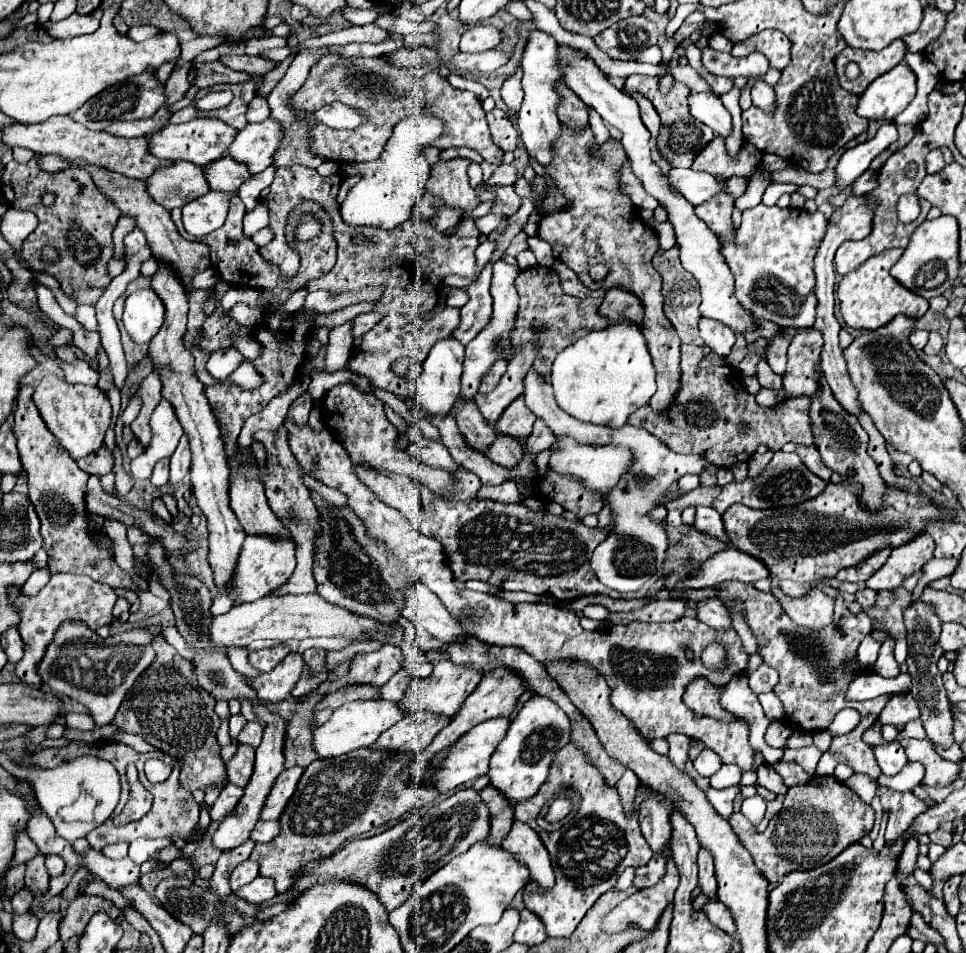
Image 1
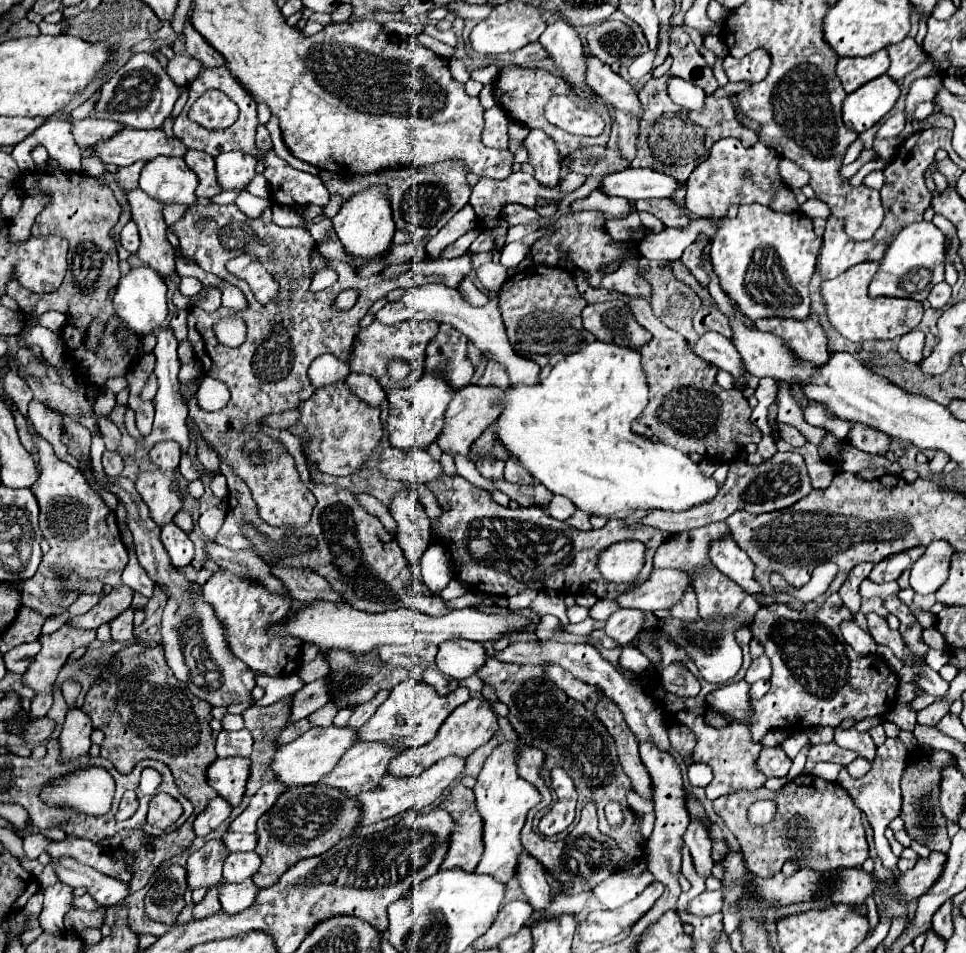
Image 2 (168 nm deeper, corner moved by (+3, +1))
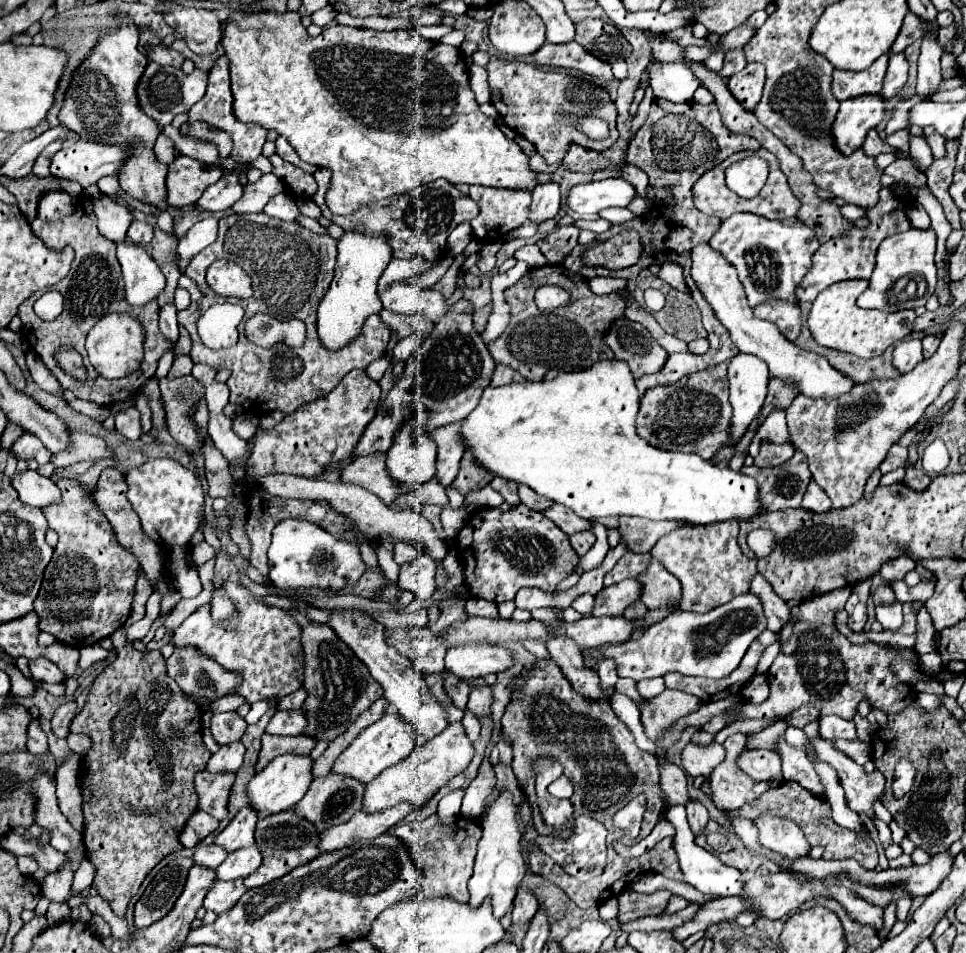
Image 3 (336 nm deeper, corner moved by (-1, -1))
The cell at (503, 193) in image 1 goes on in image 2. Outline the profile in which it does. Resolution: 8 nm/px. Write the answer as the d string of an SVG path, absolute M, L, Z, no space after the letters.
M508 206L508 210L504 210L504 220L510 226L516 224L530 224L530 222L538 222L540 216L536 210L524 210L524 206Z

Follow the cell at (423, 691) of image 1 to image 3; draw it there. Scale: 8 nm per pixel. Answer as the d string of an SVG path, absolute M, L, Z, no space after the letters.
M386 710L378 722L370 724L354 738L354 742L338 756L332 770L338 774L344 774L344 776L352 776L360 782L370 782L388 766L394 766L402 758L410 756L412 750L418 746L416 740L418 740L418 732L412 732L412 726L404 724L404 720L400 720L400 716L396 716L396 712Z

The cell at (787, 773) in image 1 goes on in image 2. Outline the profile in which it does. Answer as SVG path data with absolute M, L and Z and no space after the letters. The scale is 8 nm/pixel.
M762 748L758 760L756 760L756 768L758 772L762 772L764 776L786 776L788 770L792 766L792 760L786 756L786 752L782 748Z

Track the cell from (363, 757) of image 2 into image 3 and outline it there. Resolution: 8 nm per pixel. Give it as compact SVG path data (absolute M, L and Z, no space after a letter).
M330 772L328 776L316 778L312 786L308 788L306 796L296 804L296 812L304 816L306 820L314 822L318 832L324 832L326 828L334 824L342 824L352 818L354 812L362 808L362 798L364 798L364 788L366 784L360 784L360 780L352 780L350 776L336 776L336 772Z

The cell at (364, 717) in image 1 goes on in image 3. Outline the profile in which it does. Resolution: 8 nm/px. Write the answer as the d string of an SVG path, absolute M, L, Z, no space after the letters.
M296 754L276 756L276 760L272 760L272 762L264 768L264 772L258 772L258 774L250 780L250 784L248 784L250 806L252 806L254 810L258 810L260 818L296 806L298 800L304 798L304 792L308 790L308 784L312 784L312 780L314 780L312 768L314 768L314 760L312 760L310 756L296 756Z

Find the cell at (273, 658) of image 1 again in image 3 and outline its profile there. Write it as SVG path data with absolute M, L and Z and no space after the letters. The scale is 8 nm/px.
M239 573L231 576L221 587L222 593L229 593L229 597L236 603L236 616L232 620L212 620L210 604L200 606L192 612L174 632L174 646L196 646L204 656L214 658L226 670L240 672L244 682L236 688L236 694L242 694L250 704L262 698L284 698L286 694L296 692L304 682L304 650L300 644L300 626L284 616L282 608L269 606L254 597L239 581Z

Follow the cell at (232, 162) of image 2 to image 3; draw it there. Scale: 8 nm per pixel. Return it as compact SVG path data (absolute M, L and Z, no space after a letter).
M230 170L226 176L222 176L216 184L212 184L202 198L196 202L200 210L210 212L222 212L234 206L242 196L242 184L240 184L240 170Z

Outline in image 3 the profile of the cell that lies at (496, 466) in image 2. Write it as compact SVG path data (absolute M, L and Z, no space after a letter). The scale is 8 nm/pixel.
M496 476L496 478L490 482L490 486L492 486L494 490L498 490L508 504L512 504L512 506L518 506L518 504L520 504L518 494L516 494L518 484L512 484L512 480L500 480L500 478Z

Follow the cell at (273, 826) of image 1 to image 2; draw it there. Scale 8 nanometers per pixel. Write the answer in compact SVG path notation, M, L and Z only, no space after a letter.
M226 832L222 834L224 846L230 852L244 852L244 850L254 850L256 846L256 834L236 834L236 832Z

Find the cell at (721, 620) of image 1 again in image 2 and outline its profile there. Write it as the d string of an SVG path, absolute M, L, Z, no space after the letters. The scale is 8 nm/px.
M692 588L684 590L684 596L670 608L670 614L678 620L684 620L684 622L694 622L698 618L696 594L692 594Z

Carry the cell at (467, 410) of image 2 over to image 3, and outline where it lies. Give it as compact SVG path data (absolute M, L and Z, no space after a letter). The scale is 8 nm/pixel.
M460 422L436 428L432 438L438 442L438 462L436 476L444 486L450 486L460 470L460 460L464 456L464 440L460 440Z

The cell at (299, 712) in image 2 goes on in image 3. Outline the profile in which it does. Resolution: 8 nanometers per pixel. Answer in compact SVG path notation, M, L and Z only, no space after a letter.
M304 708L278 710L272 716L266 732L280 734L280 736L296 736L296 734L304 732Z

